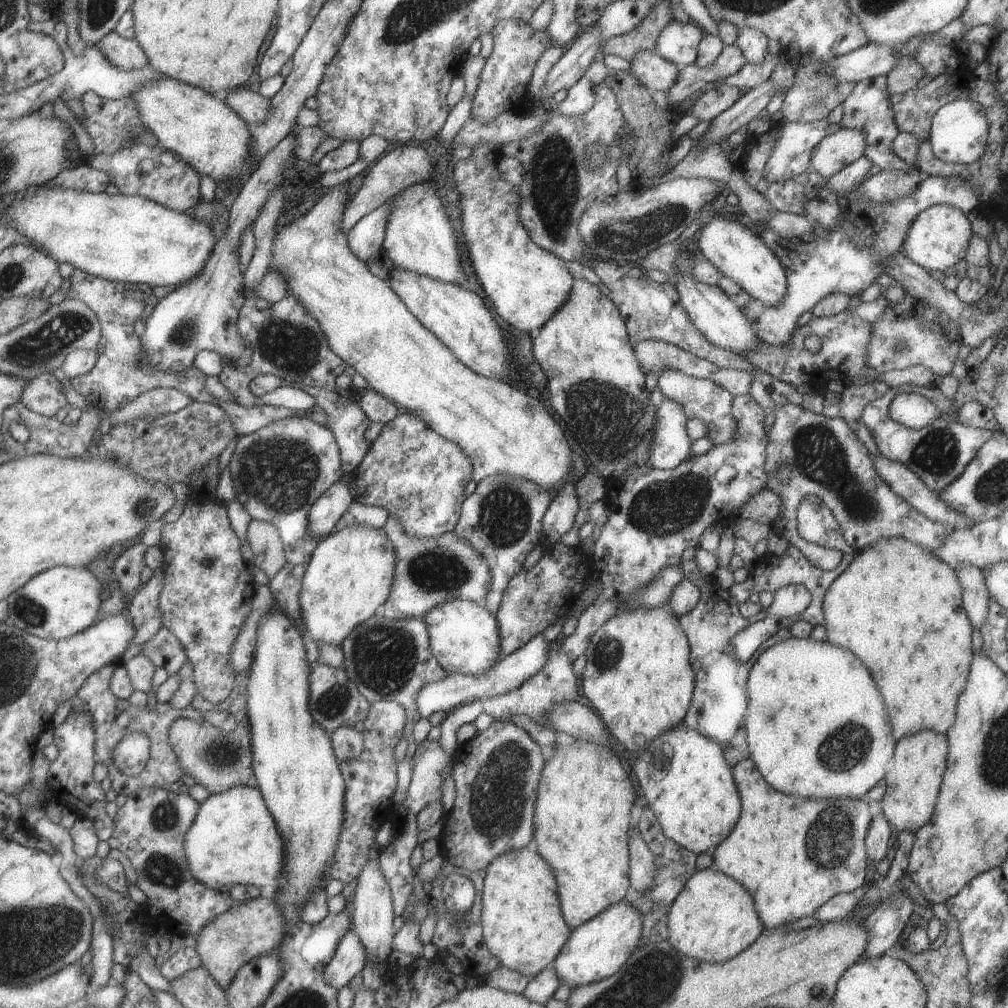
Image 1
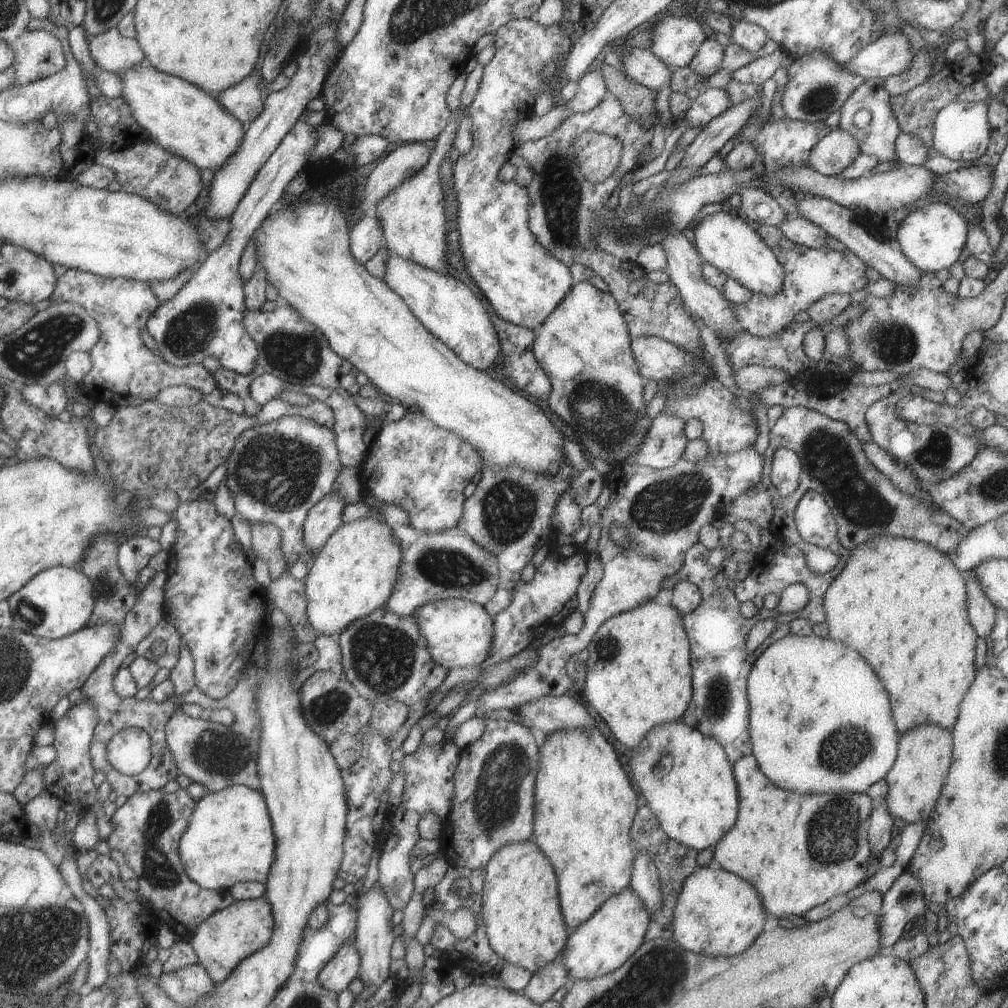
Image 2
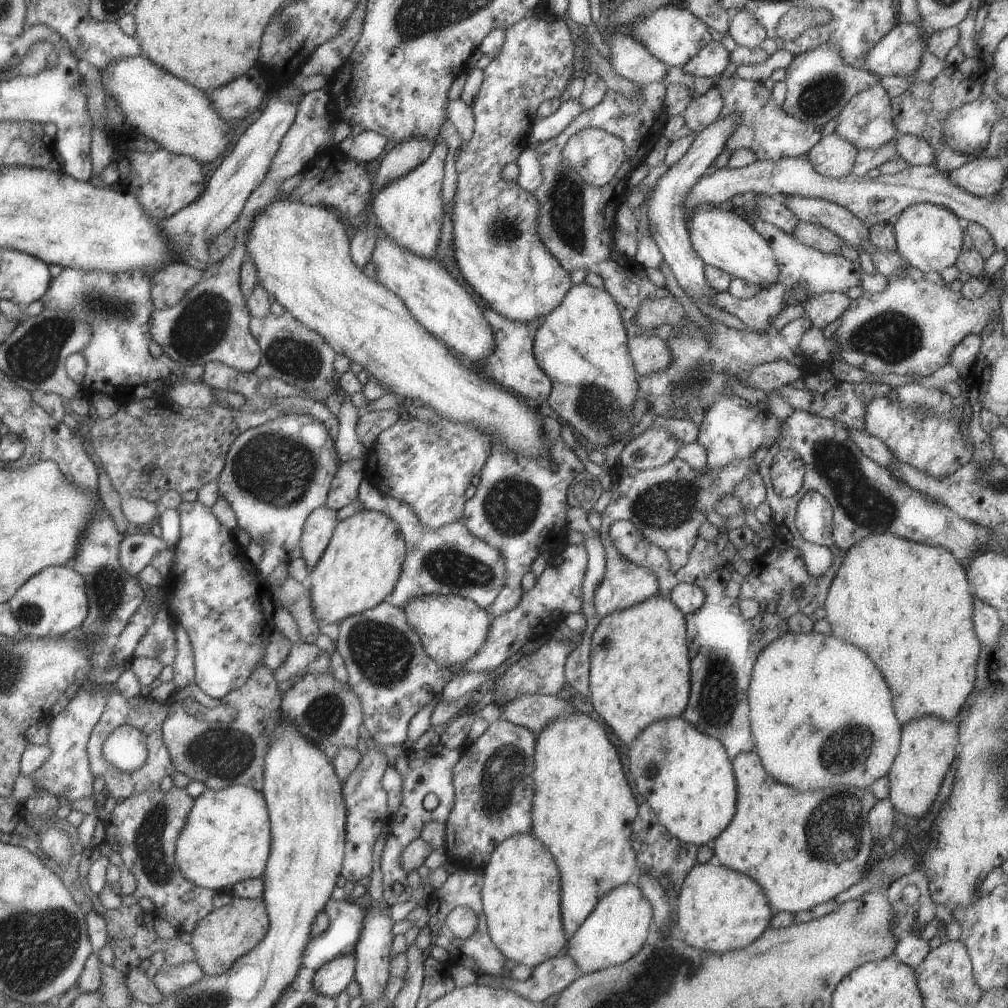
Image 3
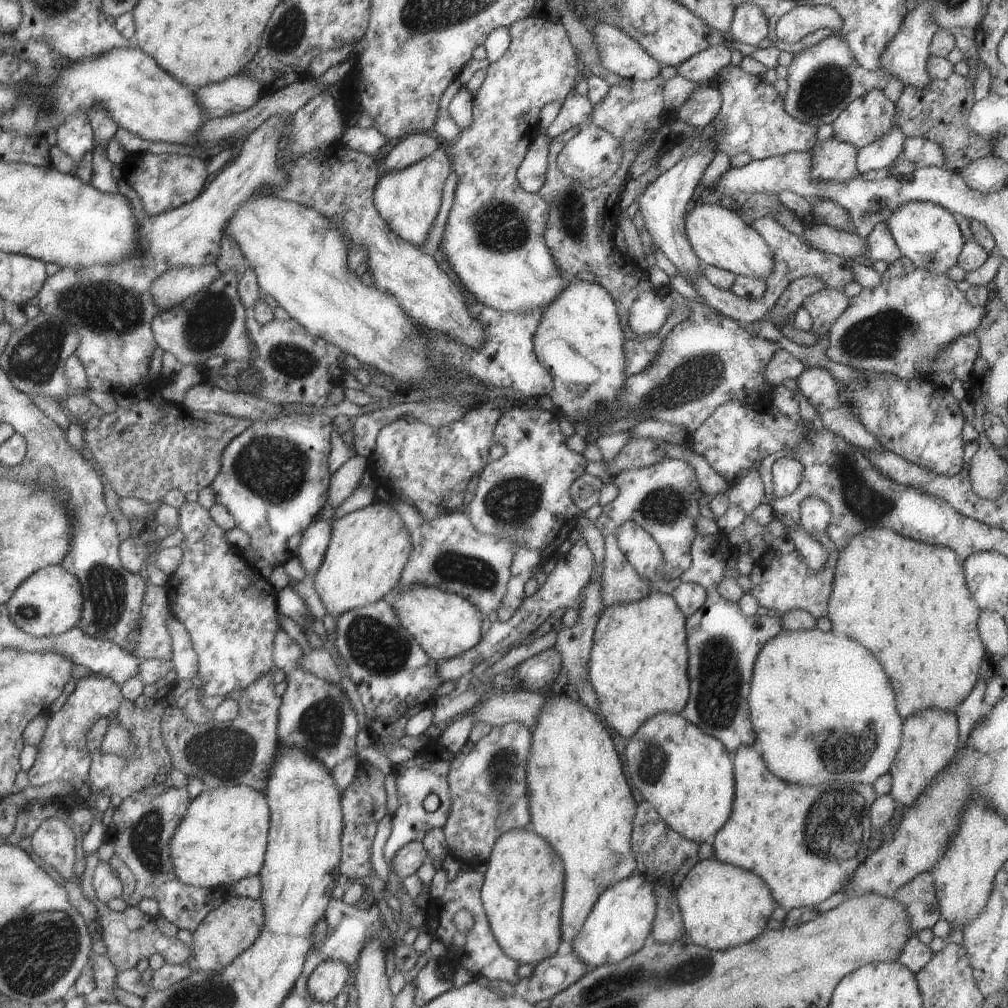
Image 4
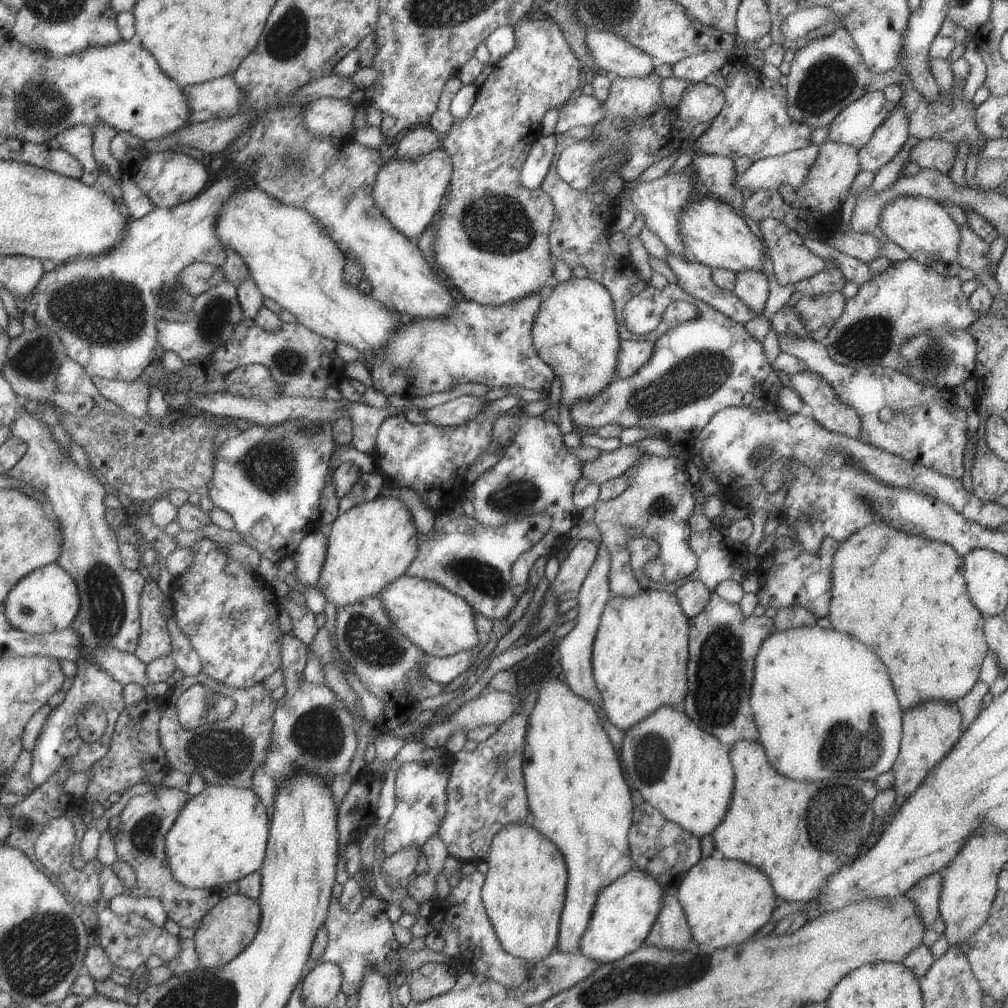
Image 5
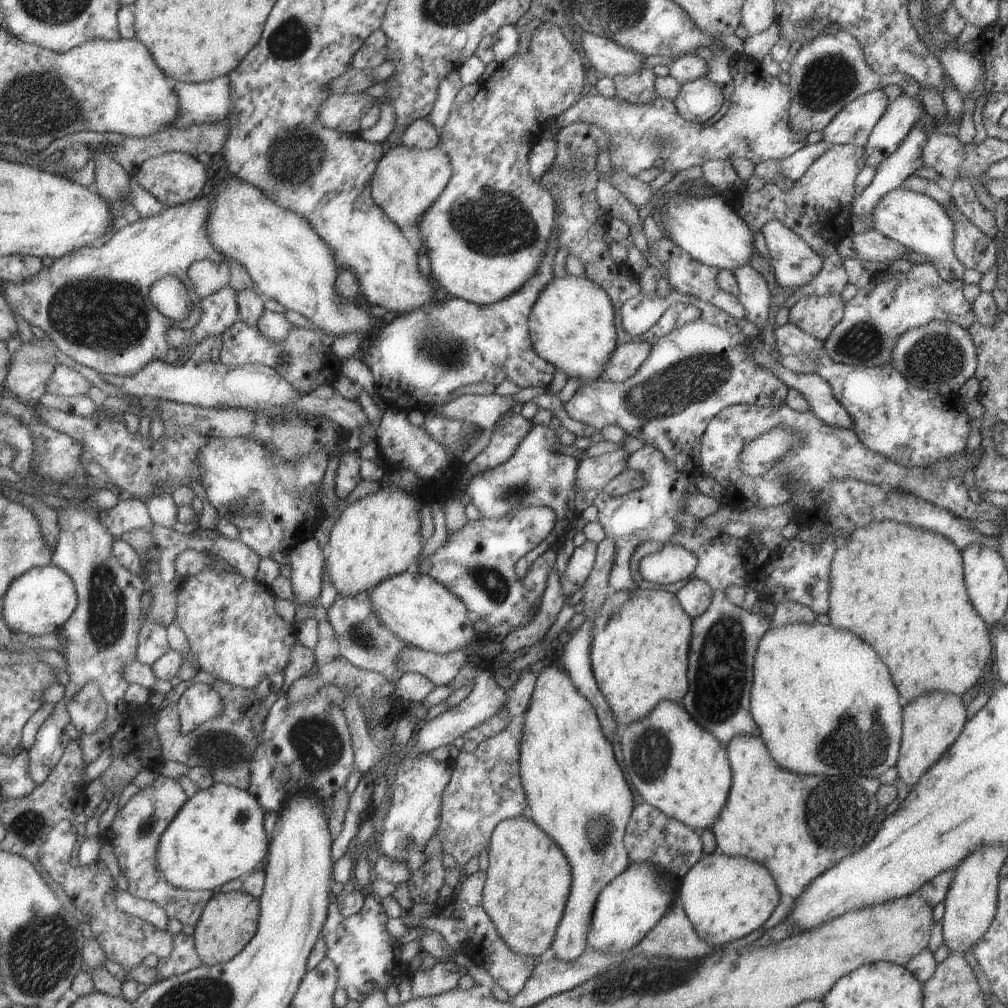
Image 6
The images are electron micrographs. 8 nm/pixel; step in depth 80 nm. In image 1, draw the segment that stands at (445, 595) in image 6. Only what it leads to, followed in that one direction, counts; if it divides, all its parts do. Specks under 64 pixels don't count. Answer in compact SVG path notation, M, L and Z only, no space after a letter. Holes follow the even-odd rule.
M453 599L431 607L421 619L426 624L431 655L446 673L476 675L499 660L496 620L481 603Z

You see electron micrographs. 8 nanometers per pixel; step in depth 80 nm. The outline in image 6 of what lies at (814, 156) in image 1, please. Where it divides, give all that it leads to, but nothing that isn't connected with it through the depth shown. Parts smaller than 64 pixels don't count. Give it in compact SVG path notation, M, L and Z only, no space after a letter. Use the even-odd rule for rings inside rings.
M833 145L805 170L797 182L793 182L789 190L782 191L774 182L769 181L757 192L745 193L745 190L741 190L733 194L733 208L751 233L761 231L768 221L780 221L821 258L819 273L808 284L795 289L779 304L779 308L790 309L794 303L808 295L840 295L848 284L836 245L848 235L842 229L848 226L851 216L850 209L855 196L853 182L864 165L863 147Z

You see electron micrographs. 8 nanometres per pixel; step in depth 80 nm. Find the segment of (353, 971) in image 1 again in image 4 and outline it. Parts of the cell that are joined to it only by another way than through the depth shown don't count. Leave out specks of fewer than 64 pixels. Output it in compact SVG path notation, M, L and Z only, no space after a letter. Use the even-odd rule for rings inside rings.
M341 961L319 963L307 977L307 994L321 1003L332 1002L339 991L345 990L345 982L351 971Z

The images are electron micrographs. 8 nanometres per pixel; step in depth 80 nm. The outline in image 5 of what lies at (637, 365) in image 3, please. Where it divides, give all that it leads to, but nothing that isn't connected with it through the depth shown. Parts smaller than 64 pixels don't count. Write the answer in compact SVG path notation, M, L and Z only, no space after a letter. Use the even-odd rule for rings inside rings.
M626 341L619 343L615 375L617 379L630 377L651 356L654 343L650 341Z

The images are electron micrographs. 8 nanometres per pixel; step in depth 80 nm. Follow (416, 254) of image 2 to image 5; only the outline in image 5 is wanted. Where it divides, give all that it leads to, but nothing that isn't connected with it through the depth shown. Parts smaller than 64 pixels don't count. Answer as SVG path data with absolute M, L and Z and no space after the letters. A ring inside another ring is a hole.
M440 148L414 159L392 157L377 169L372 186L373 200L381 214L401 234L406 237L415 236L431 224L440 207L441 198L446 194L451 173L449 155Z

